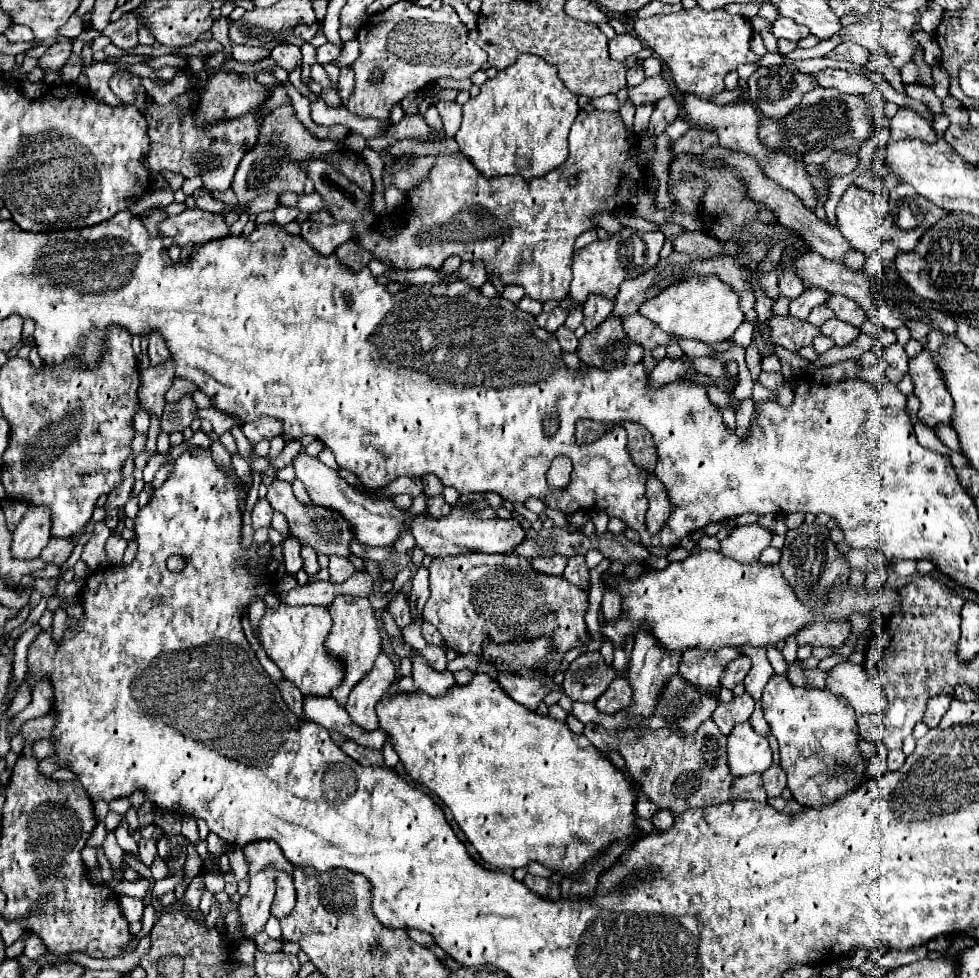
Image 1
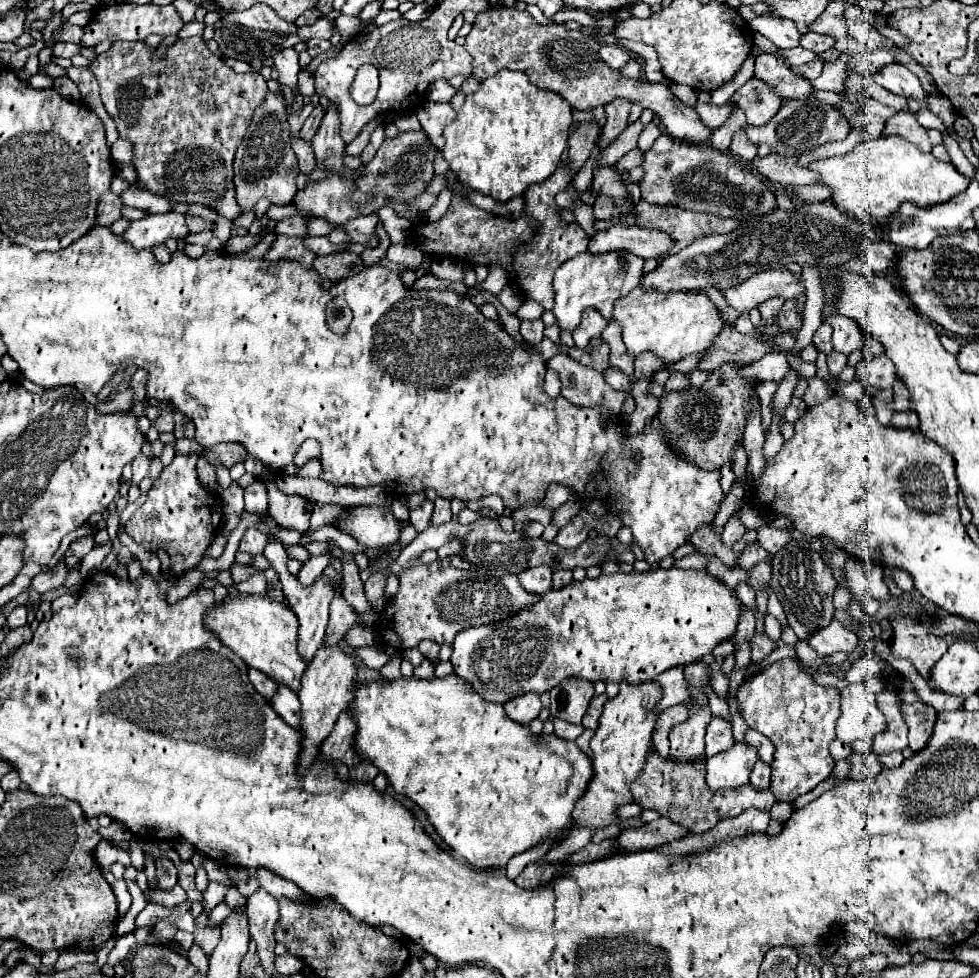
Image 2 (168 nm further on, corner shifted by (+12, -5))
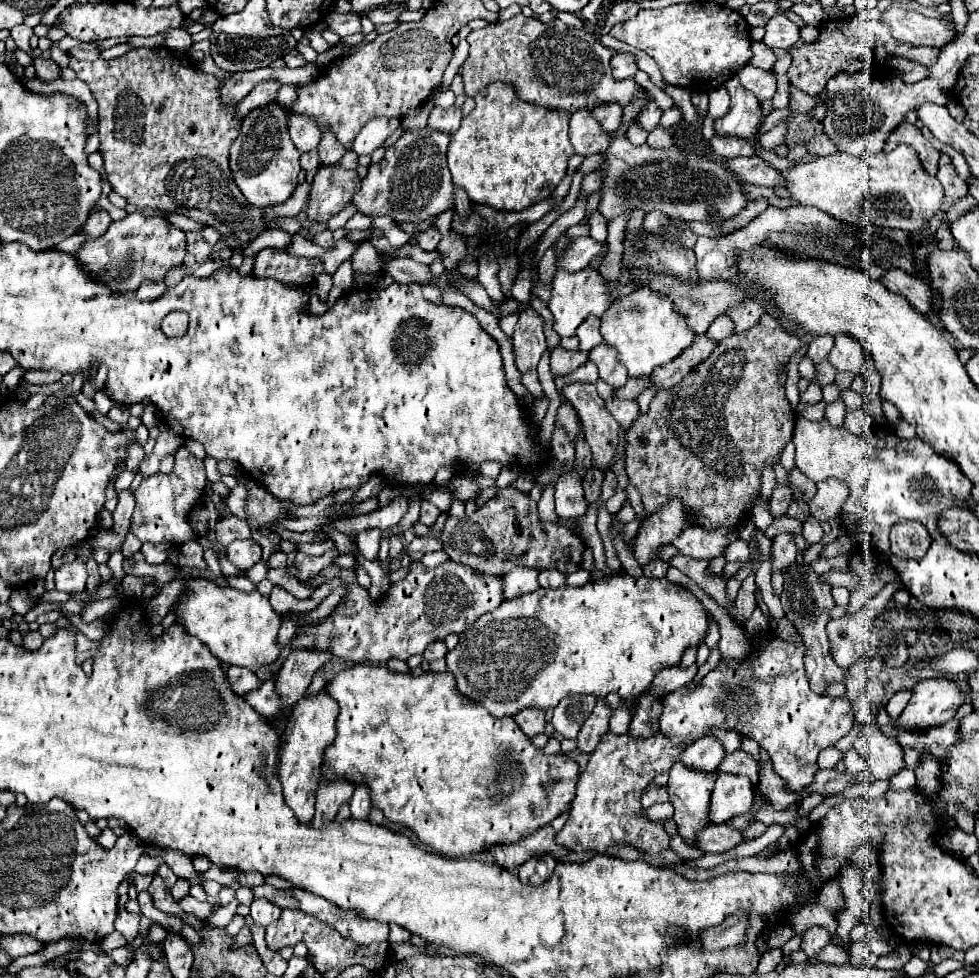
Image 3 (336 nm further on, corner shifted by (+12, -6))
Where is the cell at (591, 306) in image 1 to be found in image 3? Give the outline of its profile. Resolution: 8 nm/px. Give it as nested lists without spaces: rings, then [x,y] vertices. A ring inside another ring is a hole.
[[[588,316],[588,320],[584,320],[584,324],[580,324],[576,336],[580,338],[580,350],[590,352],[592,348],[600,346],[602,334],[600,334],[600,318],[598,316]]]

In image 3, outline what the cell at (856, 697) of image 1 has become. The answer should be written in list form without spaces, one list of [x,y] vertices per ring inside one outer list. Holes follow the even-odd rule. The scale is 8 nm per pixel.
[[[862,724],[854,748],[866,758],[876,780],[888,780],[906,766],[902,746],[896,740],[886,738],[876,724]]]

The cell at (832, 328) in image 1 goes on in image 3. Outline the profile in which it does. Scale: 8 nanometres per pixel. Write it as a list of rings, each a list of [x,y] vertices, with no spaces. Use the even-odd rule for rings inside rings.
[[[818,336],[816,340],[812,340],[812,342],[808,344],[806,356],[808,356],[814,364],[820,364],[822,360],[828,358],[832,346],[834,346],[834,338],[832,338],[832,336]]]

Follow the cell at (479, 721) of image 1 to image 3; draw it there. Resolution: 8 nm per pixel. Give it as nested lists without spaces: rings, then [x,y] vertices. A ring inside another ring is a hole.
[[[356,664],[348,670],[338,672],[328,684],[326,684],[328,696],[332,696],[338,706],[340,714],[336,720],[336,738],[334,742],[324,750],[322,756],[322,766],[320,766],[320,782],[326,780],[348,780],[352,784],[368,784],[370,788],[370,798],[372,806],[382,810],[384,816],[394,822],[410,828],[428,848],[434,852],[440,852],[450,858],[468,858],[468,856],[480,856],[486,846],[494,844],[516,844],[518,840],[526,838],[528,834],[536,832],[538,828],[550,824],[556,816],[560,816],[570,802],[574,800],[574,790],[578,782],[578,764],[568,760],[564,754],[560,756],[544,756],[540,748],[536,748],[530,738],[520,730],[520,726],[514,722],[514,718],[494,718],[484,706],[480,706],[474,700],[464,700],[464,696],[456,690],[454,676],[450,672],[426,672],[422,676],[412,676],[412,674],[398,674],[388,670],[386,666],[368,666],[368,664]]]

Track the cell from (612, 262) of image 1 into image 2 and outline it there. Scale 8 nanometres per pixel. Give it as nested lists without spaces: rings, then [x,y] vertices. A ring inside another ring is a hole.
[[[610,251],[602,255],[592,253],[578,253],[576,257],[562,263],[560,269],[554,273],[554,291],[556,291],[556,305],[552,313],[558,319],[560,329],[574,329],[580,323],[580,315],[584,309],[594,307],[600,311],[602,317],[612,317],[614,301],[622,295],[630,293],[638,287],[638,279],[642,275],[644,259],[634,255],[632,251]]]

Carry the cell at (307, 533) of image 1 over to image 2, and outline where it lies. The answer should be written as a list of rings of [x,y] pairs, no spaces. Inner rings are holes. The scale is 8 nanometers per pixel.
[[[254,481],[244,489],[244,499],[246,499],[246,511],[248,513],[262,513],[268,511],[268,491],[262,481]]]

